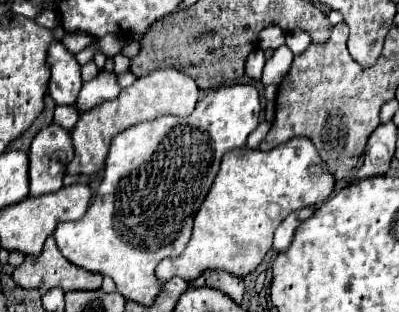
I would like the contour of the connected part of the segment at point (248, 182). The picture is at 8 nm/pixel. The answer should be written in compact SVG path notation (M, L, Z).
M292 138L270 152L240 148L222 158L220 172L194 216L194 232L188 248L176 260L162 260L156 278L166 282L174 276L186 282L206 270L226 270L244 278L254 272L272 246L278 224L298 208L322 204L334 190L334 178L320 160L314 144L306 138Z

